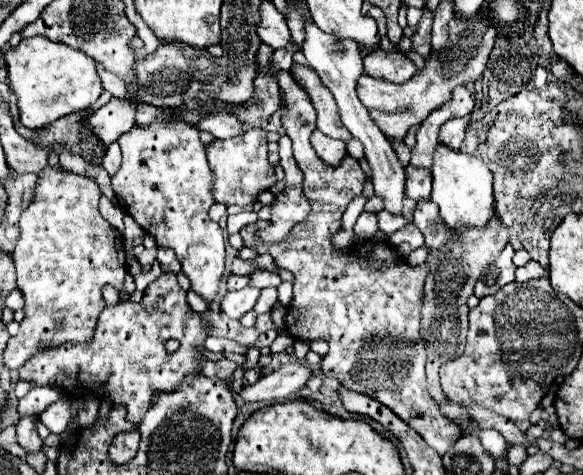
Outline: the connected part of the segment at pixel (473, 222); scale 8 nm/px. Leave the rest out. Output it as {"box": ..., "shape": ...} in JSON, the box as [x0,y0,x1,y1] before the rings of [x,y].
{"box":[430,142,494,228],"shape":[[[438,142],[431,173],[433,181],[430,199],[438,205],[441,218],[450,228],[482,226],[486,220],[490,220],[490,216],[494,216],[492,172],[482,160]]]}

